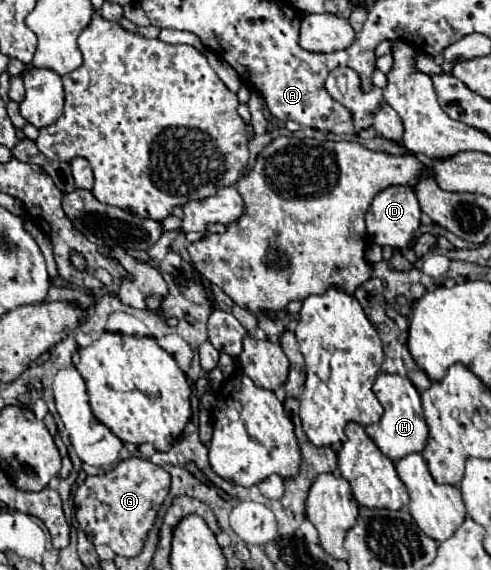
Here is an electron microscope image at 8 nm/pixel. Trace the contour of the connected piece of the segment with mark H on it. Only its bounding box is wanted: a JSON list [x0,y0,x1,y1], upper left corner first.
[365,372,429,462]

